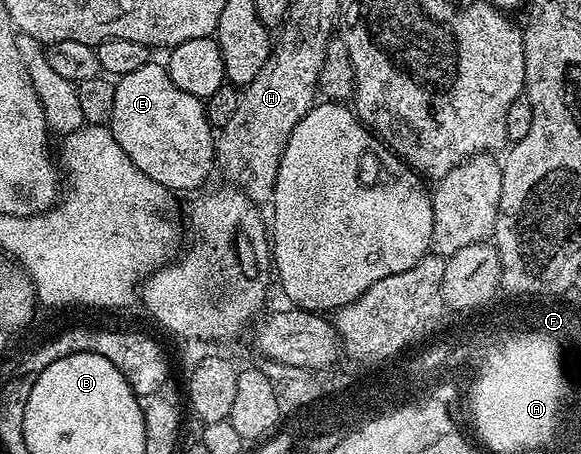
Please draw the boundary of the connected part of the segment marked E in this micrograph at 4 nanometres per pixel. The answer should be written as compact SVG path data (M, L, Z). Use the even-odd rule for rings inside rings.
M158 61L141 65L141 69L133 73L118 76L115 89L109 128L113 138L129 155L133 164L141 169L141 173L145 173L145 177L153 177L153 181L168 187L173 193L195 190L198 192L198 187L210 177L211 170L216 170L217 167L217 139L213 134L211 122L207 119L204 100L193 97L193 93L185 93L185 89L177 89L166 66Z

